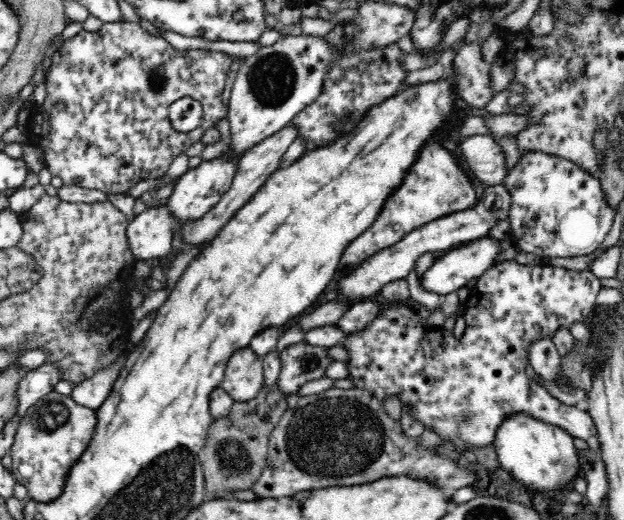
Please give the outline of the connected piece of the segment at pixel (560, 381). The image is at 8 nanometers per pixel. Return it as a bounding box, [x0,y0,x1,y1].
[529,340,573,393]

